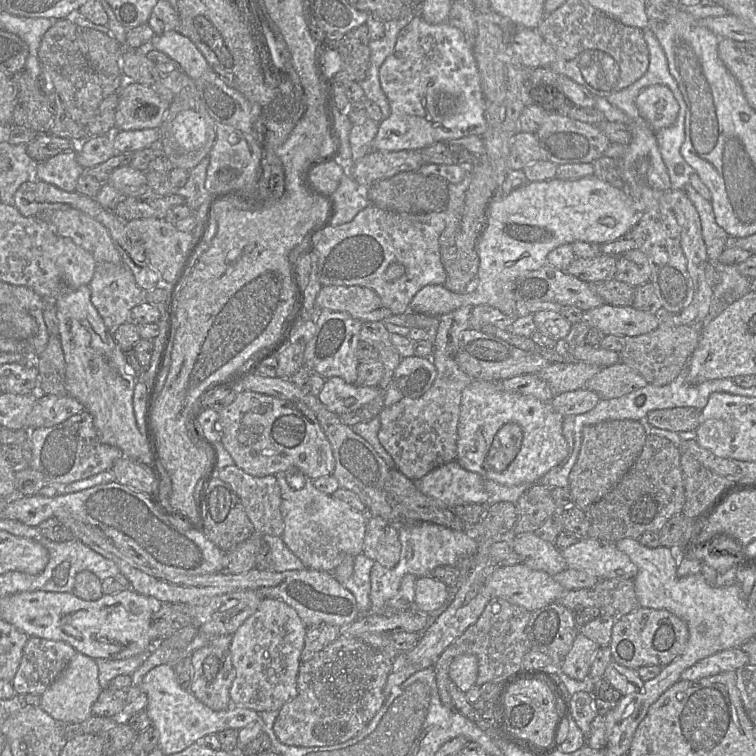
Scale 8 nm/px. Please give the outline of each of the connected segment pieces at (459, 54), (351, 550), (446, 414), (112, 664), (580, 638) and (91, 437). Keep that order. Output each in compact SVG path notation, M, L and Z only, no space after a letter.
M415 14L401 29L393 52L381 65L379 80L388 98L391 113L379 123L378 132L372 141L372 150L422 150L437 142L466 136L482 136L487 129L485 101L473 46L468 38L449 22L429 24L419 14Z
M289 468L274 476L281 490L281 514L284 521L284 531L281 538L306 568L332 572L346 556L356 557L363 553L368 519L366 512L357 511L333 495L321 492L313 485L313 479L305 476L297 468Z
M465 306L439 317L439 325L433 334L434 350L430 356L437 370L431 388L419 398L403 397L392 406L384 407L379 413L380 429L378 439L394 461L394 467L407 478L418 481L433 469L453 460L457 456L458 421L462 392L471 378L458 366L455 356L461 334L469 327L472 307Z
M170 637L154 644L148 651L122 660L95 659L99 669L99 684L102 689L109 687L112 679L119 675L132 675L159 646L167 646Z
M578 633L571 650L561 664L561 670L572 679L585 679L590 673L591 664L599 647L596 642Z
M86 410L55 426L29 431L32 458L28 466L40 472L50 485L58 488L109 470L114 462L123 456L118 447L100 441L93 418Z

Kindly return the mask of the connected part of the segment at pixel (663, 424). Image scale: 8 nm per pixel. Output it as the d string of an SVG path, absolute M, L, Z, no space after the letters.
M676 407L650 411L646 424L672 431L696 431L699 425L700 411L692 407Z

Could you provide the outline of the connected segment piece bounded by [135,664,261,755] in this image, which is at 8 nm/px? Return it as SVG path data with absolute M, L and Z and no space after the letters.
M173 664L156 666L135 684L138 684L148 697L145 710L152 722L151 726L154 727L159 734L158 748L166 755L181 752L209 734L217 734L226 729L240 730L261 719L258 712L234 704L231 704L230 707L222 711L211 710L197 700L189 690L183 689L178 684L174 674Z

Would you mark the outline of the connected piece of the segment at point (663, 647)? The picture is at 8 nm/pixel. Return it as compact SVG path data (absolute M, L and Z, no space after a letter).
M637 607L616 620L609 643L612 660L636 670L644 666L664 667L680 656L686 649L689 630L686 623L665 609Z

